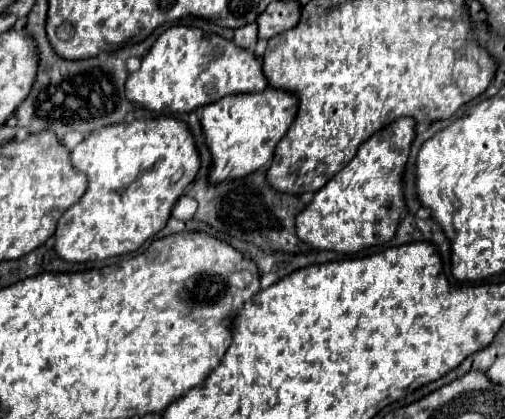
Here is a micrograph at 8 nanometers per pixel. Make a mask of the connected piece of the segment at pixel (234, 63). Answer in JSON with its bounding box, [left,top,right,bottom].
[125,28,267,116]

